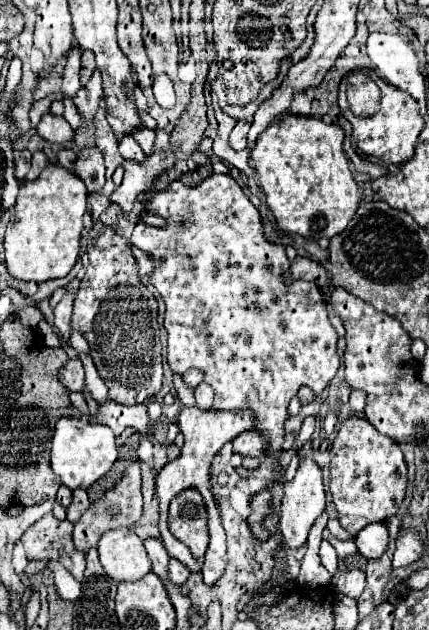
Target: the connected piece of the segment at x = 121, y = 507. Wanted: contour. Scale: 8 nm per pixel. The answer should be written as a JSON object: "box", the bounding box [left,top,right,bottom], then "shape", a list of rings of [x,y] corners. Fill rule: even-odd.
{"box":[74,462,142,552],"shape":[[[132,462],[122,478],[110,488],[106,490],[106,494],[96,500],[96,502],[90,504],[84,514],[80,516],[80,520],[74,524],[74,546],[80,550],[80,552],[88,552],[90,548],[94,548],[100,540],[100,536],[108,530],[114,530],[114,528],[128,528],[128,526],[134,526],[134,522],[140,518],[142,514],[142,492],[140,492],[140,464],[138,462]]]}

